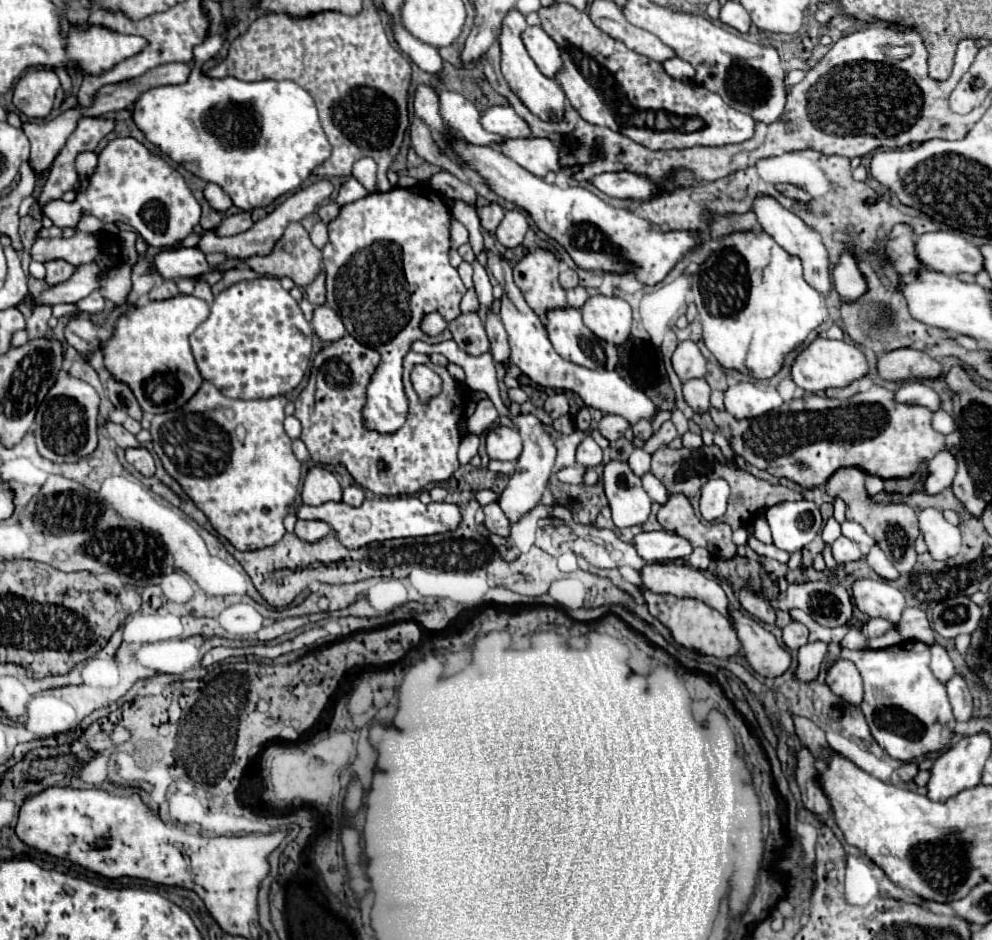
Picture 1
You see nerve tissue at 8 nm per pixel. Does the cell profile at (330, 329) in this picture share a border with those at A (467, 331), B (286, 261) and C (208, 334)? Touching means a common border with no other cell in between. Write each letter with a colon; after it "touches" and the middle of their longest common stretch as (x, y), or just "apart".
A: apart
B: apart
C: touches (311, 329)

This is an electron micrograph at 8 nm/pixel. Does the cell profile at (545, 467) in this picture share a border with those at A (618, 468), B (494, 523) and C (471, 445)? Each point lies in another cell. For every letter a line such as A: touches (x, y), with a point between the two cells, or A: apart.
A: apart
B: touches (504, 513)
C: apart

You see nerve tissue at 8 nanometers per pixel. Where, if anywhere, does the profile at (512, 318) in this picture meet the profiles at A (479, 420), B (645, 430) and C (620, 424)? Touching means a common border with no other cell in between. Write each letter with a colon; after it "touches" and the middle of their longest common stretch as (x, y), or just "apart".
A: apart
B: touches (641, 420)
C: touches (620, 416)

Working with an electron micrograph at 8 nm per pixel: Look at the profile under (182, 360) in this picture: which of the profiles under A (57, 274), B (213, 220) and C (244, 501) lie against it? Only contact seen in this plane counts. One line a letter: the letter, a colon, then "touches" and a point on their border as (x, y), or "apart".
A: apart
B: apart
C: touches (182, 405)

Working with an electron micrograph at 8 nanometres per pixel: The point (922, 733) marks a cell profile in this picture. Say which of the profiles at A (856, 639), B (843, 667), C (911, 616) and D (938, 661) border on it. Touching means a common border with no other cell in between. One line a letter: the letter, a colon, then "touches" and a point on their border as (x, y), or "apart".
A: touches (855, 650)
B: touches (860, 676)
C: touches (917, 640)
D: touches (931, 670)

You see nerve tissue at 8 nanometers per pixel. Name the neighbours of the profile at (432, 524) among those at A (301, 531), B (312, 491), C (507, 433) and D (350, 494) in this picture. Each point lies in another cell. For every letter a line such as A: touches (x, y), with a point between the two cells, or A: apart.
A: touches (319, 520)
B: touches (322, 503)
C: apart
D: touches (352, 505)

